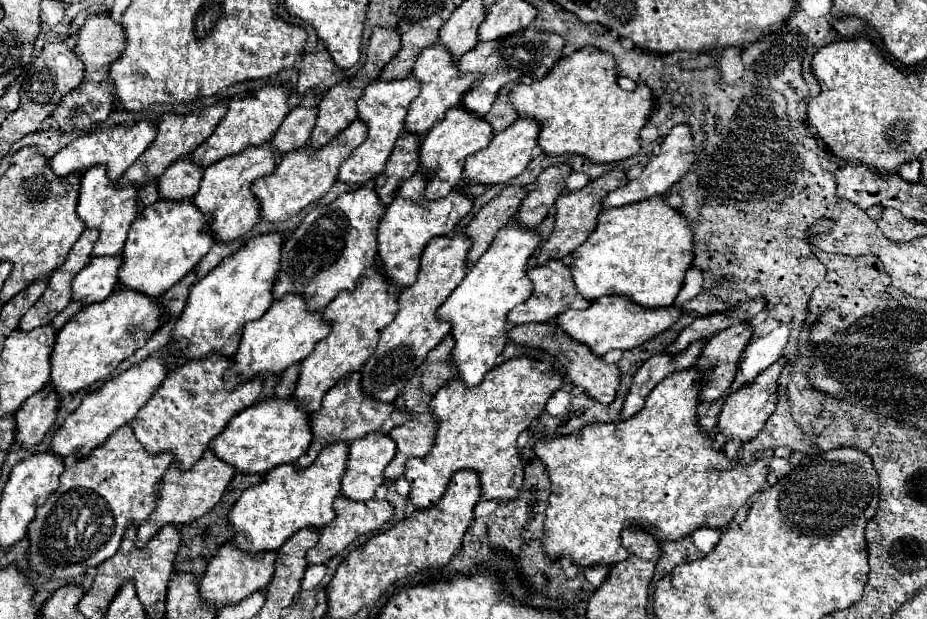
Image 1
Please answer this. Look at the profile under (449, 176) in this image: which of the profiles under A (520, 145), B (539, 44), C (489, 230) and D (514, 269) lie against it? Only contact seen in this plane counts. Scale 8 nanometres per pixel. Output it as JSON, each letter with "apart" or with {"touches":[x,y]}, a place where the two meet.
{"A":{"touches":[473,154]},"B":{"touches":[471,112]},"C":"apart","D":"apart"}

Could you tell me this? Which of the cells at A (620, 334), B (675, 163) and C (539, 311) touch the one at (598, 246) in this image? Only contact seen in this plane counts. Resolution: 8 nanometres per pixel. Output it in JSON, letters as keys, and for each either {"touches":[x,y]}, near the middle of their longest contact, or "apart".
{"A":{"touches":[633,301]},"B":{"touches":[635,202]},"C":{"touches":[576,287]}}

